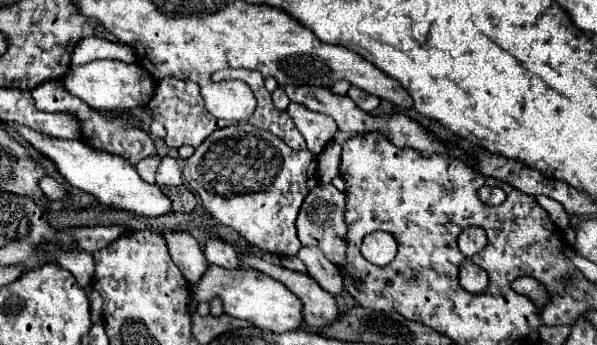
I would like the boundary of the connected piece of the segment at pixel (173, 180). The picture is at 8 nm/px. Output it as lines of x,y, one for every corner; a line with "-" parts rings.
164,156
160,160
160,166
156,170
156,184
158,186
180,186
182,184
182,172
174,158

